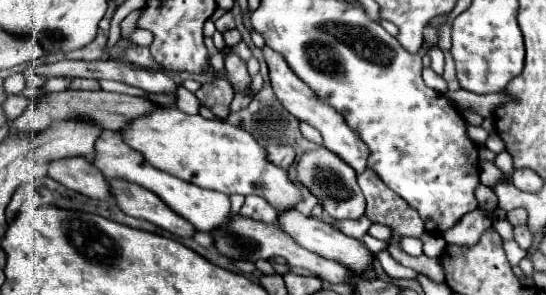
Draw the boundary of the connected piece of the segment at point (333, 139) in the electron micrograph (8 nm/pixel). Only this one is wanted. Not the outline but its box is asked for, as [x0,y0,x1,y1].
[264,47,370,173]

